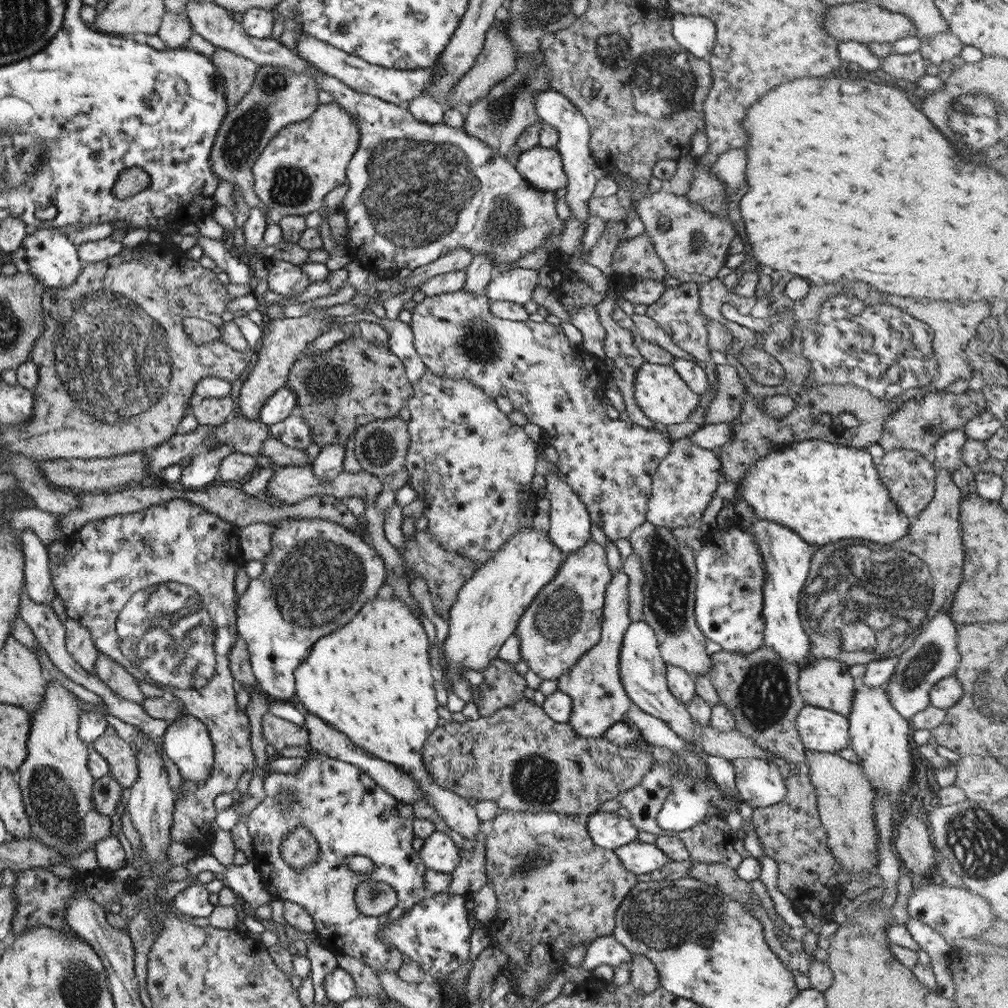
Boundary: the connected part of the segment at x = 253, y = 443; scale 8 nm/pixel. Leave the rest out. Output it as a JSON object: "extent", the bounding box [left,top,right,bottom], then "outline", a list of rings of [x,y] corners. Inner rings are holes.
{"extent":[211,415,269,456],"outline":[[[240,415],[231,417],[223,425],[217,426],[211,434],[211,442],[231,444],[232,448],[244,455],[259,456],[259,450],[263,441],[269,436],[268,426],[258,419],[248,420]]]}

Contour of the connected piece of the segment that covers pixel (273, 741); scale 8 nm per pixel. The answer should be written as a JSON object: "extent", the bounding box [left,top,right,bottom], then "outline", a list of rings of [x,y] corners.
{"extent":[260,710,309,752],"outline":[[[268,710],[261,716],[260,724],[263,739],[276,752],[292,746],[308,748],[309,734],[305,726],[297,726],[292,722],[274,716]]]}

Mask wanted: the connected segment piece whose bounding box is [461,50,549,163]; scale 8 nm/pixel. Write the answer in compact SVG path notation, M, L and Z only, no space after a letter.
M543 51L525 54L516 61L515 70L505 79L495 83L483 96L465 106L462 129L469 137L481 140L484 146L497 150L499 156L514 163L519 155L517 138L534 122L540 120L535 112L533 95L549 88L549 68L543 64Z

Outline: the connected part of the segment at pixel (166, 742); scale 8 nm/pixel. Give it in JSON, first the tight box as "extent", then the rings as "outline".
{"extent":[161,716,213,782],"outline":[[[179,716],[169,722],[161,740],[164,753],[184,780],[205,782],[213,764],[213,745],[201,720]]]}

